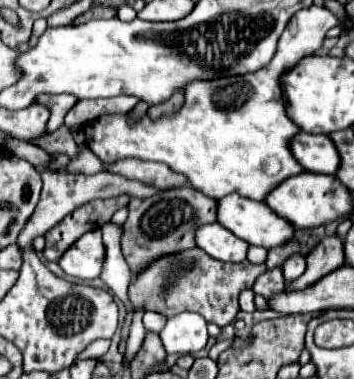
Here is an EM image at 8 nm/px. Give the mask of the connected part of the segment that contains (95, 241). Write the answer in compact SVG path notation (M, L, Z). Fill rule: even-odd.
M100 230L86 232L82 238L72 244L62 258L58 260L58 266L74 278L80 280L94 280L102 272L102 262L104 262L104 244L102 244L102 234Z

